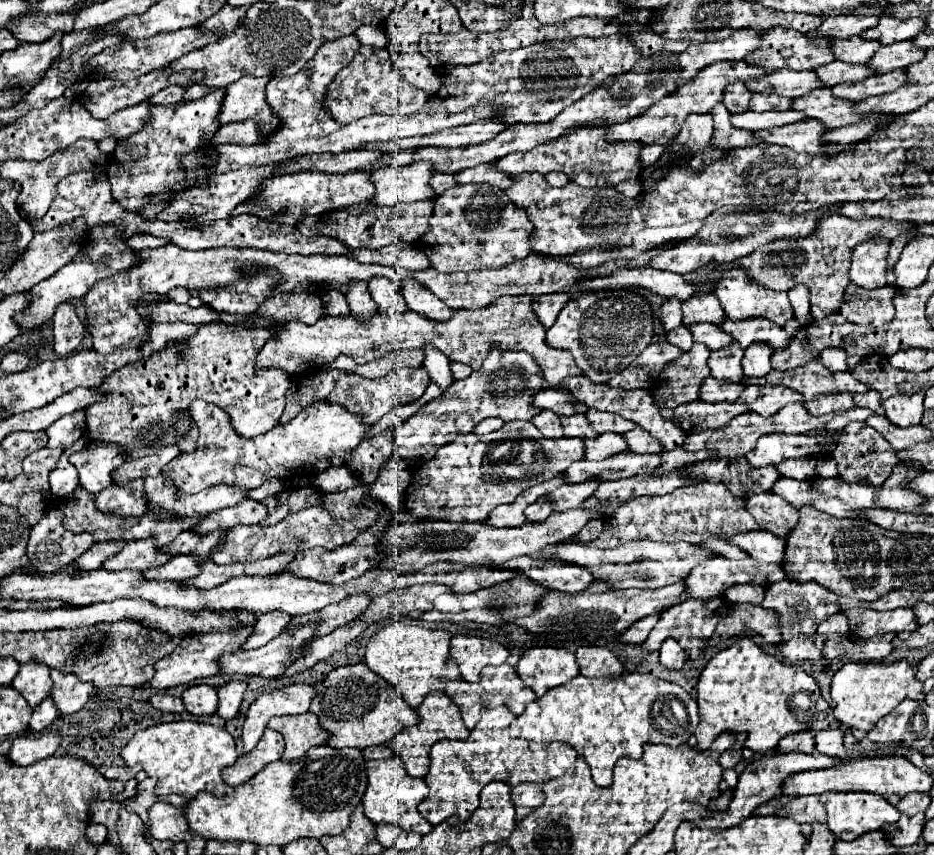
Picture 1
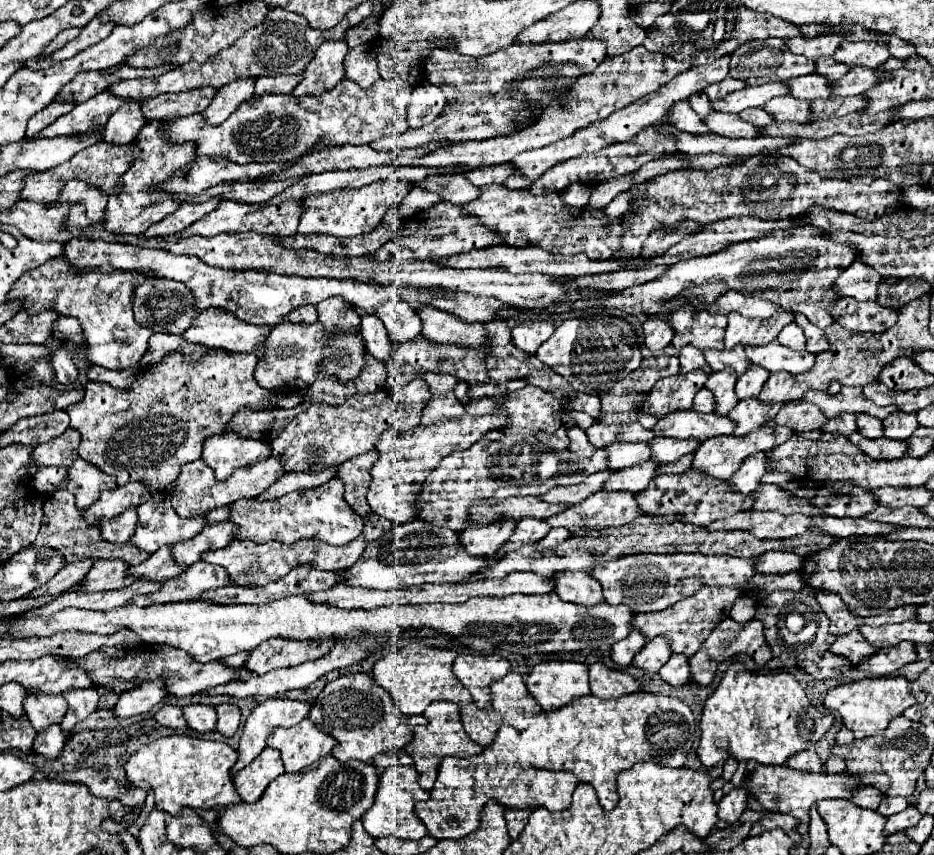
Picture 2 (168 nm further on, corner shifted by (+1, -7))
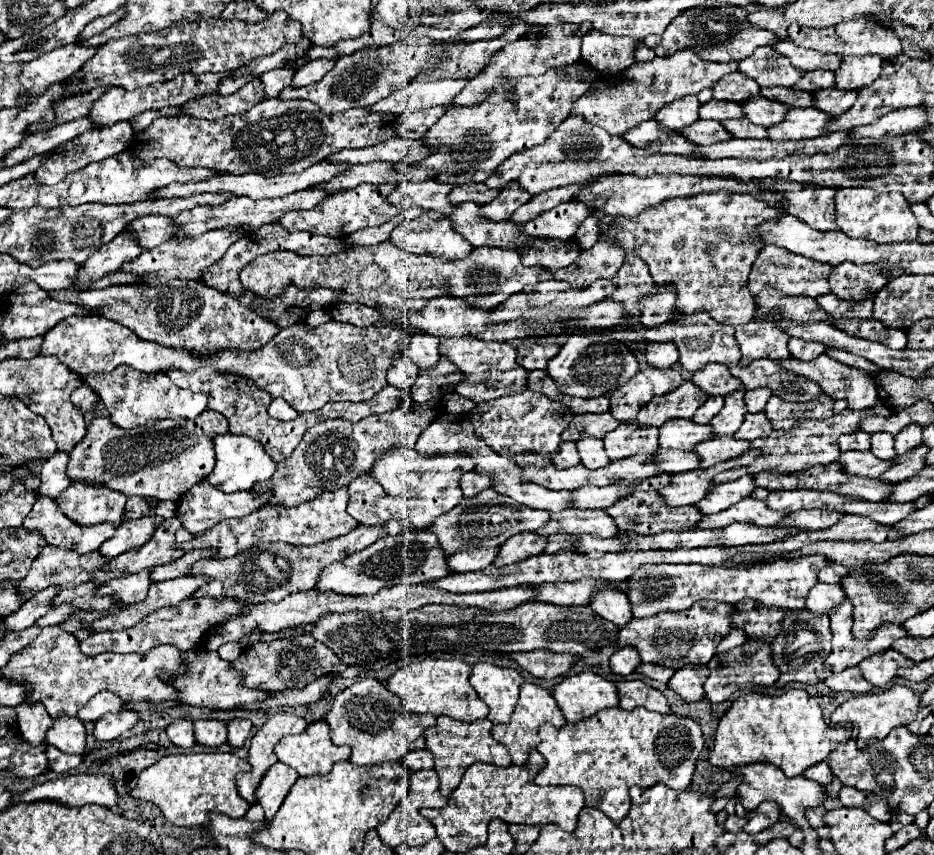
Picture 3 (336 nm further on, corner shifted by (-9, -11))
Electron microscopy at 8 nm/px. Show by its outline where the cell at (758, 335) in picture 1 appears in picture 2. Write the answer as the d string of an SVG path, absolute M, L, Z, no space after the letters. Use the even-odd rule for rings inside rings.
M777 340L765 344L765 346L757 346L757 348L745 348L747 358L753 364L759 364L763 368L767 368L769 372L791 372L791 374L799 374L799 372L807 372L813 362L815 362L815 354L803 350L803 352L793 352L785 346L781 346Z

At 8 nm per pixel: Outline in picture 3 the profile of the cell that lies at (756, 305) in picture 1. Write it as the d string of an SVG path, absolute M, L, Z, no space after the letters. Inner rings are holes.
M753 320L749 324L737 326L735 338L743 352L743 358L739 362L741 366L747 366L759 358L767 358L767 360L787 360L789 358L789 348L787 348L789 336L777 324Z

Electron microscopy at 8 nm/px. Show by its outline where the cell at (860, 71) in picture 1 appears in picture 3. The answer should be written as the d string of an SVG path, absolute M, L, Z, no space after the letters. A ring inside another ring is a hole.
M761 88L759 94L763 98L779 100L779 102L793 106L793 108L813 106L813 94L811 92L799 92L799 90L793 90L793 88Z

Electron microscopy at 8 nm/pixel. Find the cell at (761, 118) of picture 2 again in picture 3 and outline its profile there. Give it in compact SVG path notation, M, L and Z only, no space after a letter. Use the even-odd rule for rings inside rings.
M739 118L739 120L723 120L721 122L727 132L735 138L767 138L767 128L751 124L747 118Z

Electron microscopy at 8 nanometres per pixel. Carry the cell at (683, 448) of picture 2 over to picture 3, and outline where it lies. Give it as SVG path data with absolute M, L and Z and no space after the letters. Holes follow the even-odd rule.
M717 436L711 440L705 440L703 444L697 444L697 454L701 458L701 468L709 468L717 462L731 460L735 456L741 456L749 450L749 442L737 440L733 436Z

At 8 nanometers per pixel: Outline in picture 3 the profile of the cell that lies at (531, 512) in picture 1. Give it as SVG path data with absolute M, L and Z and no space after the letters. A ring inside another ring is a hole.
M521 532L517 536L511 536L507 542L501 544L499 548L499 556L495 556L495 564L497 568L515 564L519 560L525 560L529 556L537 556L543 552L547 544L545 536L537 536L533 532Z

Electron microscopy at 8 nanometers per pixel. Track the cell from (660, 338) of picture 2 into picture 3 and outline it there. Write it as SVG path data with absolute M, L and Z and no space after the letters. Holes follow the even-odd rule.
M647 344L645 350L647 364L653 368L671 368L679 362L679 352L675 344Z

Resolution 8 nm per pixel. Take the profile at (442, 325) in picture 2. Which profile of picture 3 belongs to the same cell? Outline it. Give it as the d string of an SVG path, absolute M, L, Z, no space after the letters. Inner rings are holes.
M465 336L461 340L441 340L439 352L449 362L453 362L461 374L465 374L465 380L455 386L455 392L467 400L473 400L475 404L527 390L527 372L515 362L517 350L509 342L485 342L473 336Z

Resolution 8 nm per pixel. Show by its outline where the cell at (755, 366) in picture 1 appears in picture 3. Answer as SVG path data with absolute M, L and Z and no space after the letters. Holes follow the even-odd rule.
M757 388L757 390L747 390L745 392L745 404L747 404L747 412L755 414L755 412L763 412L767 400L771 398L771 392L767 392L767 388Z

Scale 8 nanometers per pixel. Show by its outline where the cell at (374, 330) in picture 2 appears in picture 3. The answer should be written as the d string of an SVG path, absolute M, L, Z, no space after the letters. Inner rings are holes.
M395 354L393 356L397 362L389 368L387 372L387 380L391 386L403 390L405 394L411 394L413 386L415 386L415 378L419 376L419 368L415 368L415 364L411 364L409 356L401 356Z

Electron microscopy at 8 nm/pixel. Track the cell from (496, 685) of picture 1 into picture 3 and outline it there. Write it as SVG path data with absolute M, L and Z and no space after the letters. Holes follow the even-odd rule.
M525 682L525 684L521 684L519 702L515 706L515 712L511 714L511 722L509 724L497 724L497 726L493 726L493 732L491 734L493 734L493 738L497 742L501 742L509 750L509 754L513 758L513 764L523 766L527 762L527 758L529 758L529 750L535 750L537 748L537 744L539 744L537 730L545 722L551 722L557 728L561 728L563 724L567 724L567 720L565 720L563 712L559 710L555 698L551 696L551 692L545 690L545 688L539 688L535 684L527 684Z

